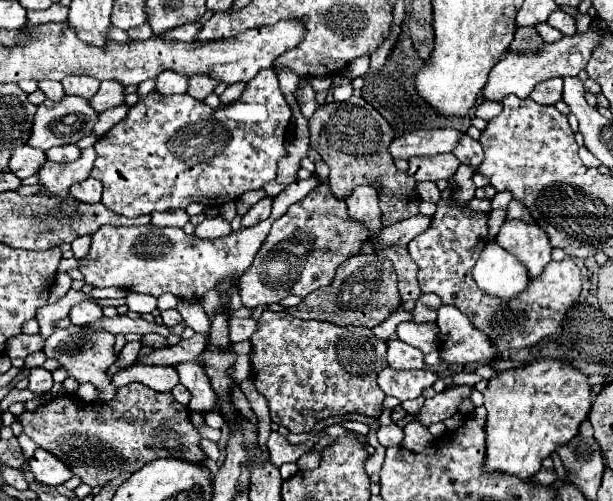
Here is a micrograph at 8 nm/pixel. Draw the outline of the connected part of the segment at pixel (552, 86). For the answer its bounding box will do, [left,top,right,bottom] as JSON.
[532,78,562,106]

